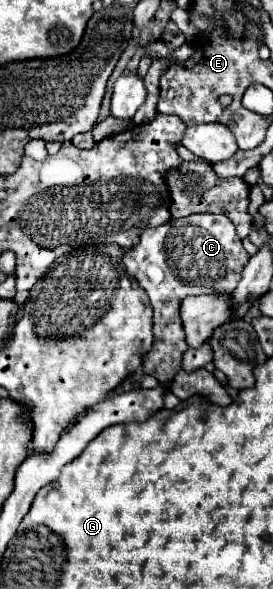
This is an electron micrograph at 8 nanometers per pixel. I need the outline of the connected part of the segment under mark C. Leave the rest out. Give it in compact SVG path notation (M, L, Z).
M198 213L184 219L172 219L160 227L150 227L144 231L144 235L140 235L140 243L124 253L124 265L128 275L132 275L138 281L138 285L148 293L150 303L154 307L154 345L144 355L144 365L142 365L144 373L156 377L160 383L170 383L174 379L174 375L180 371L182 355L188 349L184 341L180 315L178 315L182 299L188 295L210 295L210 293L230 295L238 285L246 263L248 263L248 255L242 247L242 241L236 235L232 221L224 215Z

